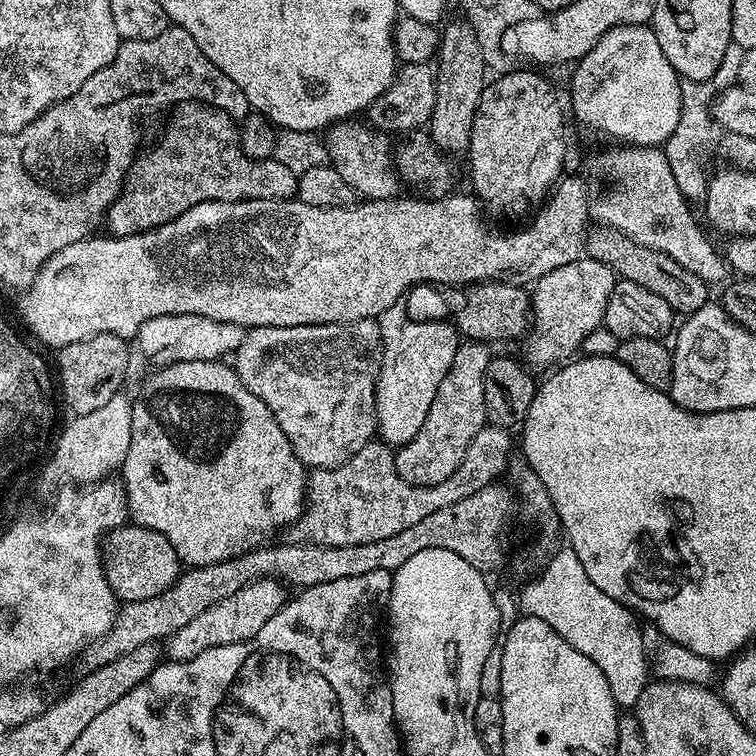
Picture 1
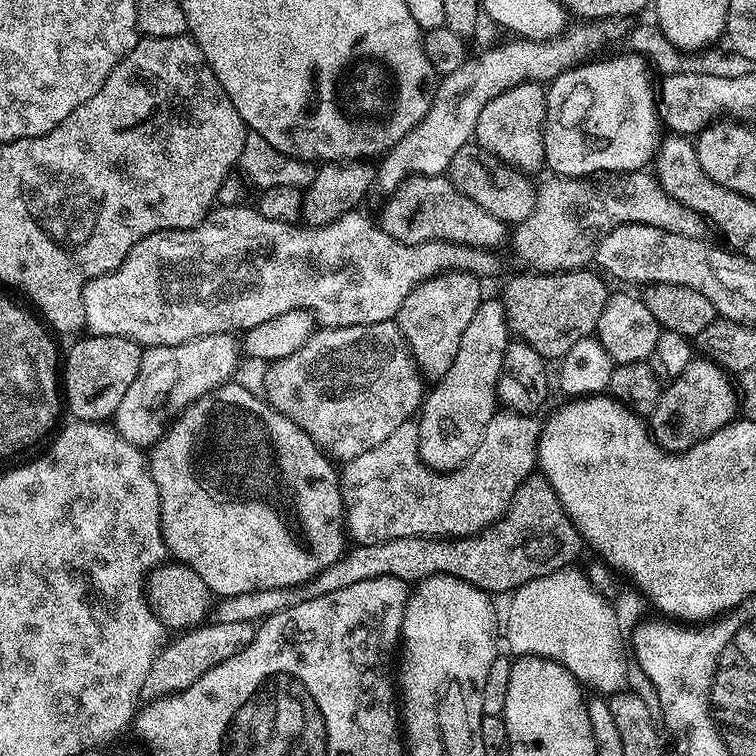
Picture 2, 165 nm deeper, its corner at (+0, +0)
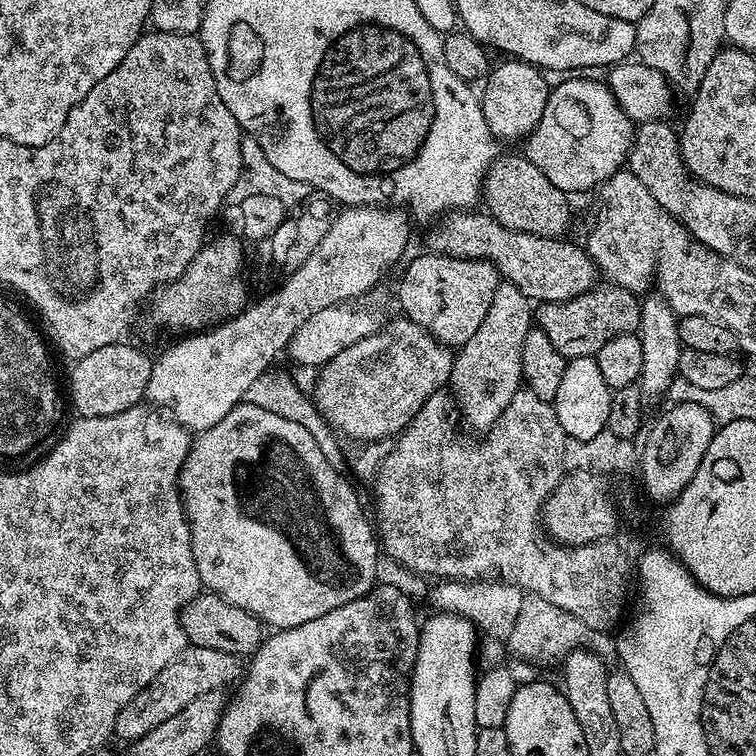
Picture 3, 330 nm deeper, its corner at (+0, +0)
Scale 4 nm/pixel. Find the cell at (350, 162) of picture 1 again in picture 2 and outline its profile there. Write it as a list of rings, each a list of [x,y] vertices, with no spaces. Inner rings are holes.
[[[411,175],[400,182],[387,198],[380,212],[378,227],[390,238],[403,244],[421,244],[427,240],[450,240],[454,244],[465,244],[471,248],[492,250],[495,244],[505,243],[506,225],[494,218],[478,202],[466,198],[453,186],[447,175]]]

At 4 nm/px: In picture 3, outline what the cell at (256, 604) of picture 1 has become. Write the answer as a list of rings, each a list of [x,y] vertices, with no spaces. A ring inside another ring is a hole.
[[[189,646],[174,662],[166,666],[155,678],[139,692],[127,708],[123,708],[116,719],[115,735],[121,736],[125,742],[133,742],[142,738],[148,731],[161,726],[168,718],[174,717],[180,711],[194,702],[202,694],[210,691],[227,689],[227,684],[235,685],[242,676],[241,657],[210,648]]]

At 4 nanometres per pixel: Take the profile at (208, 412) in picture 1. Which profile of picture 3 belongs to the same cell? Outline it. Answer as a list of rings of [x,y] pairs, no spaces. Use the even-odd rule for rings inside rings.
[[[239,403],[217,425],[201,431],[188,450],[188,457],[180,471],[179,482],[180,500],[184,504],[184,513],[190,526],[194,562],[198,566],[201,585],[226,602],[254,614],[265,625],[273,624],[271,627],[276,630],[302,626],[302,622],[322,618],[322,614],[330,614],[330,610],[371,592],[378,580],[376,563],[379,562],[381,556],[378,551],[378,536],[374,531],[374,524],[369,513],[368,516],[364,513],[364,508],[360,505],[351,482],[344,475],[343,471],[335,469],[326,460],[322,450],[319,449],[318,442],[311,437],[305,425],[271,413],[268,409],[260,409],[254,404]]]

